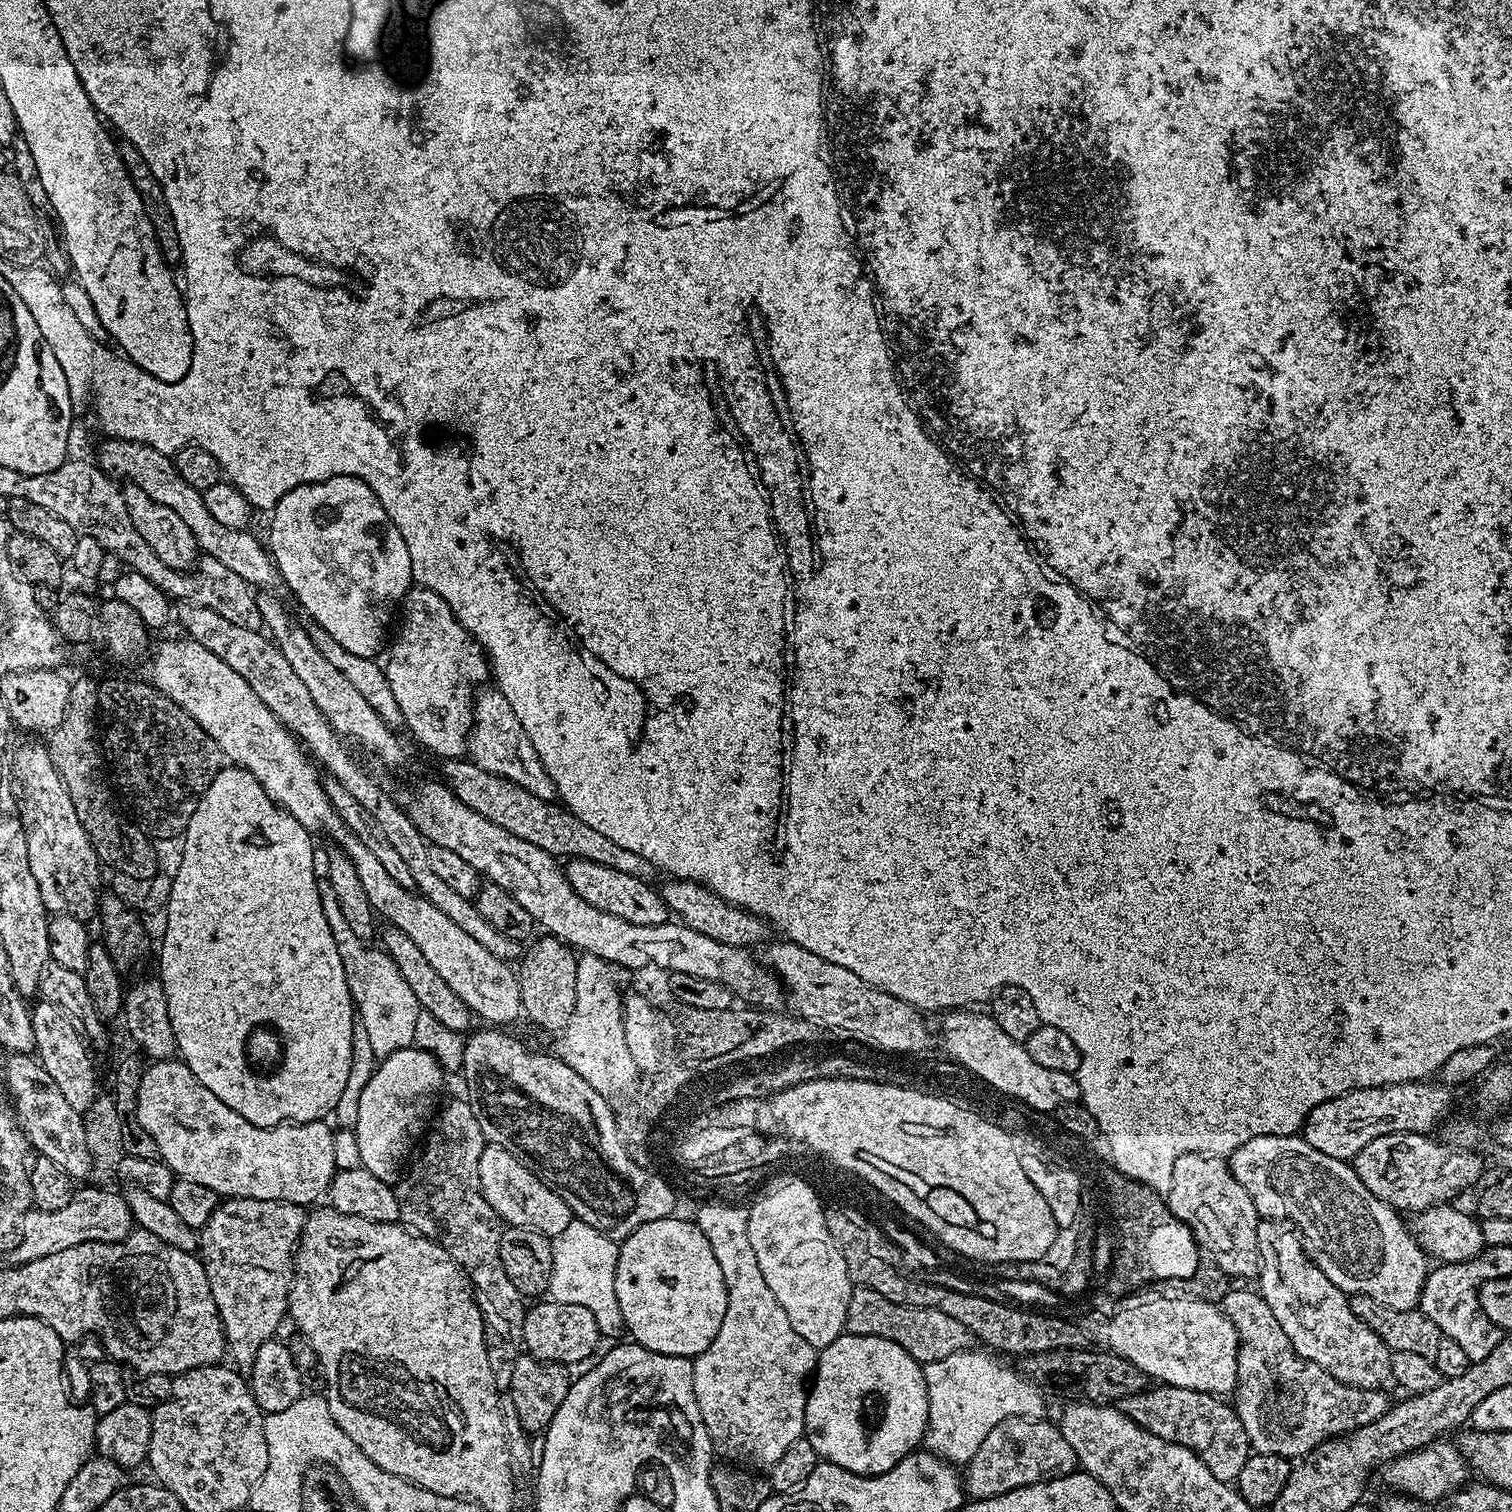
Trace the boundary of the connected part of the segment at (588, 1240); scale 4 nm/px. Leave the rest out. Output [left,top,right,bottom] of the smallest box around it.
[547,1218,625,1338]

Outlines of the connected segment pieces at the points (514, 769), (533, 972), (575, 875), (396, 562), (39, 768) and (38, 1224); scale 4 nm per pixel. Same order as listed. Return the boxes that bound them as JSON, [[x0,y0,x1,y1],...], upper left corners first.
[[467,689,557,801],[518,938,578,1033],[566,858,669,926],[266,476,414,658],[11,738,102,922],[10,1188,134,1264]]

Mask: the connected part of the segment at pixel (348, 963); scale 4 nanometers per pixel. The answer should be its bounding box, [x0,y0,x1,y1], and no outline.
[338,941,422,1059]

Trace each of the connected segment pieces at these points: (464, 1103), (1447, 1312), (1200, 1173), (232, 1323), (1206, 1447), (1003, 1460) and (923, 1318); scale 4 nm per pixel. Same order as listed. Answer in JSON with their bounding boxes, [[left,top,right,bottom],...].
[[395,1099,502,1277],[1419,1246,1504,1361],[1166,1152,1262,1278],[198,1196,306,1373],[1118,1383,1250,1482],[962,1416,1078,1500],[844,1286,974,1366]]

